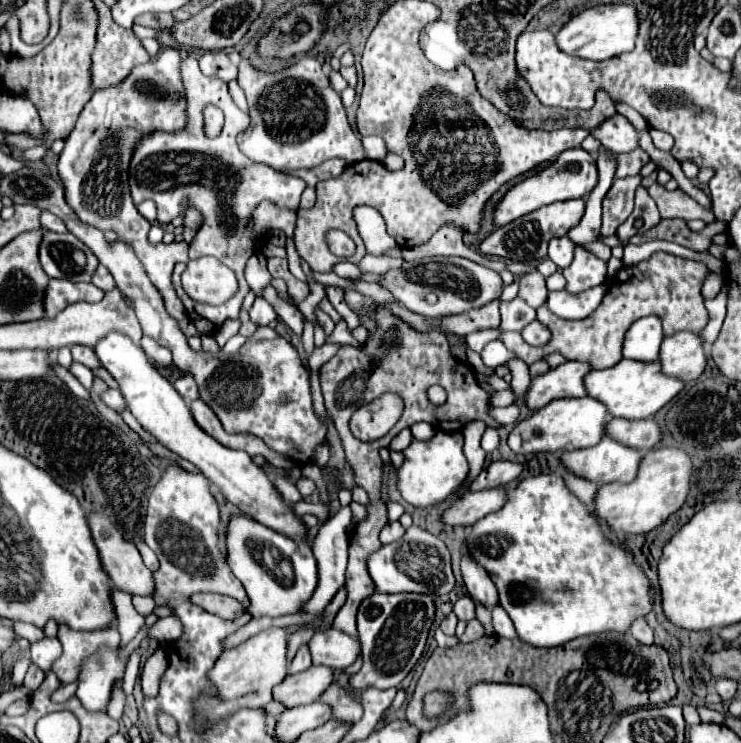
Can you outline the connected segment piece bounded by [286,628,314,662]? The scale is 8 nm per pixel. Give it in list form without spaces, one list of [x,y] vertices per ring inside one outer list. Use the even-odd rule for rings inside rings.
[[[311,628],[298,630],[297,632],[288,636],[288,651],[286,656],[288,656],[288,662],[291,662],[296,655],[299,647],[307,643],[310,638],[312,638],[314,630]]]

